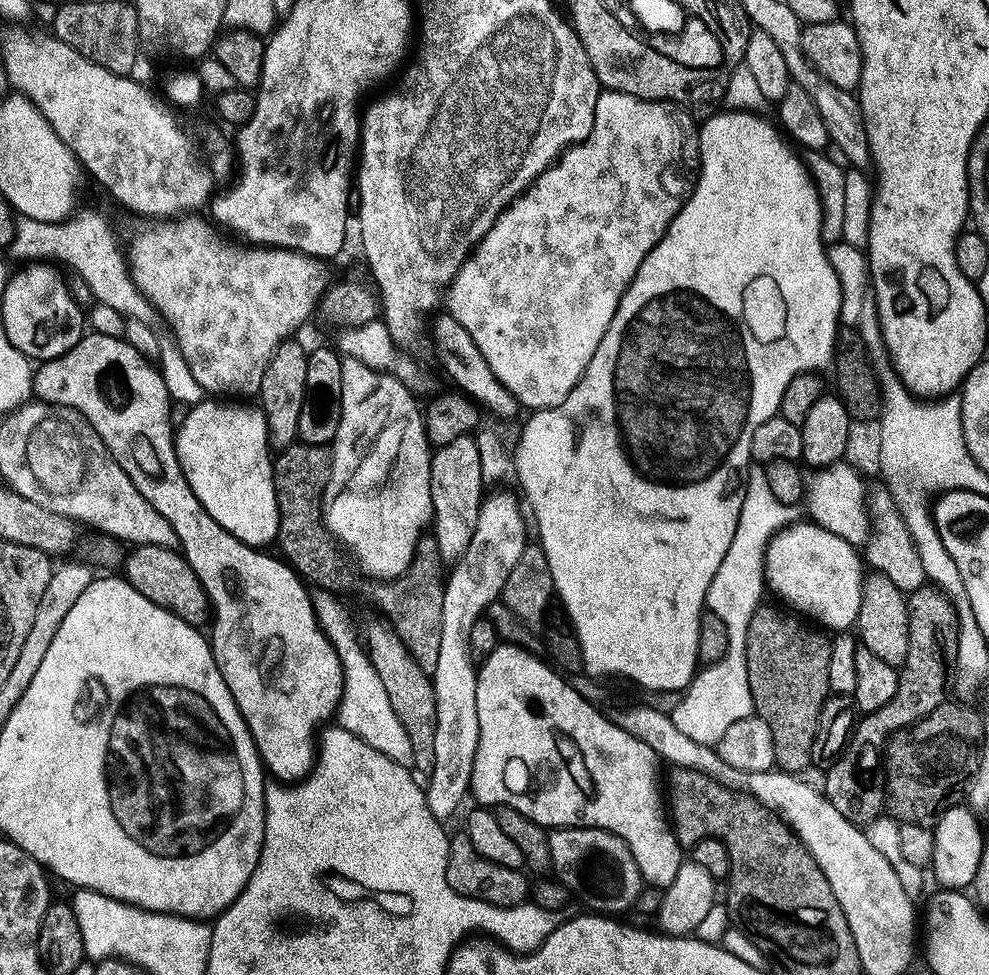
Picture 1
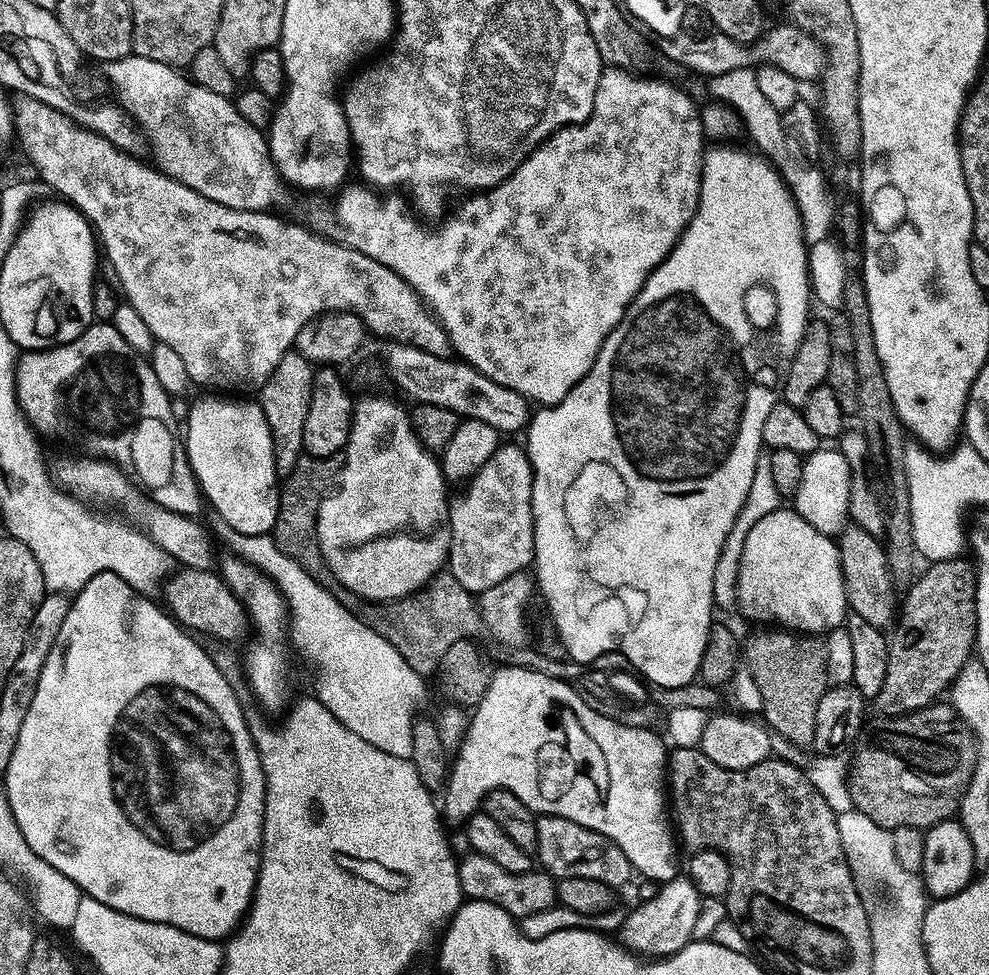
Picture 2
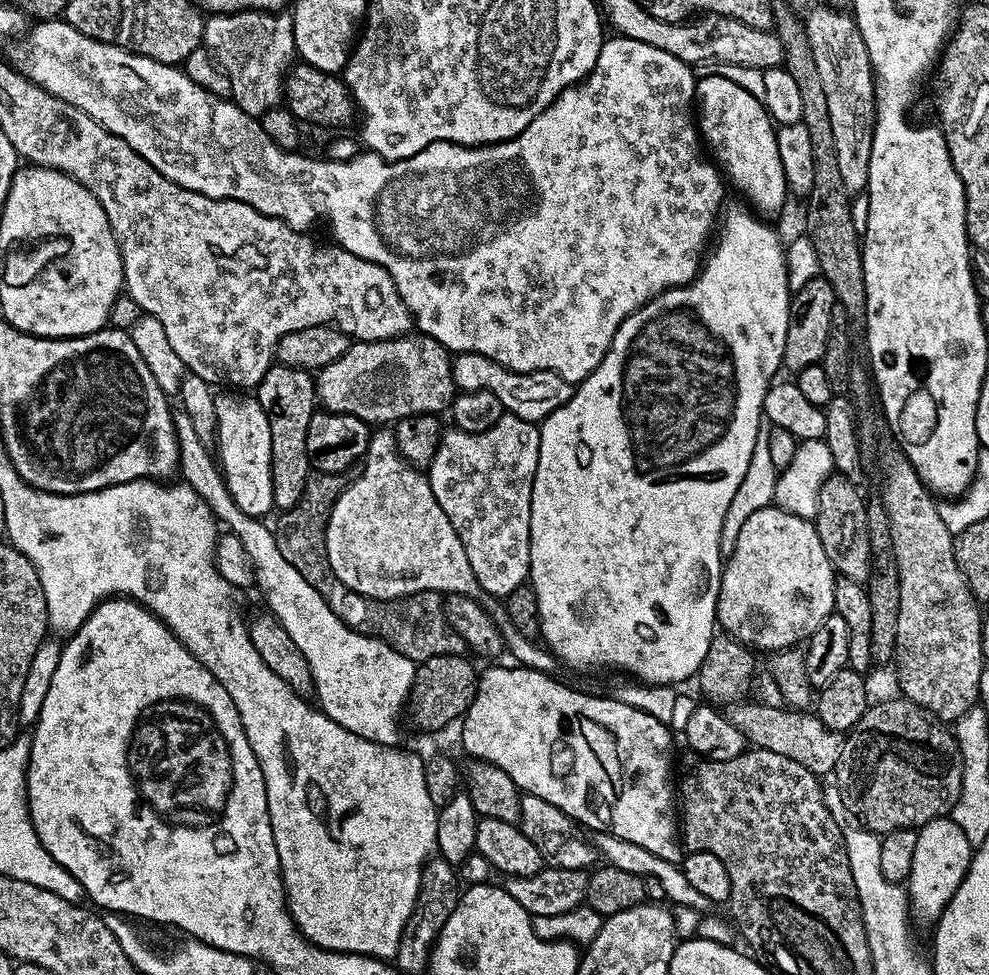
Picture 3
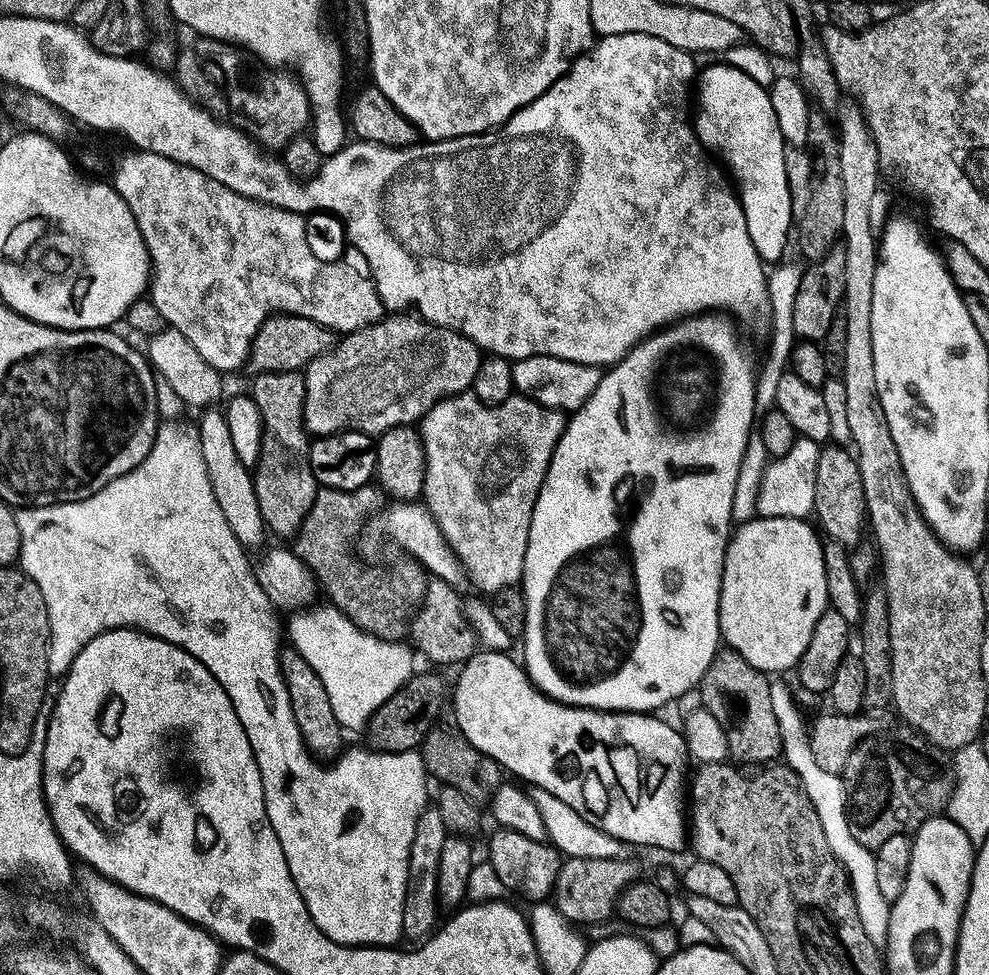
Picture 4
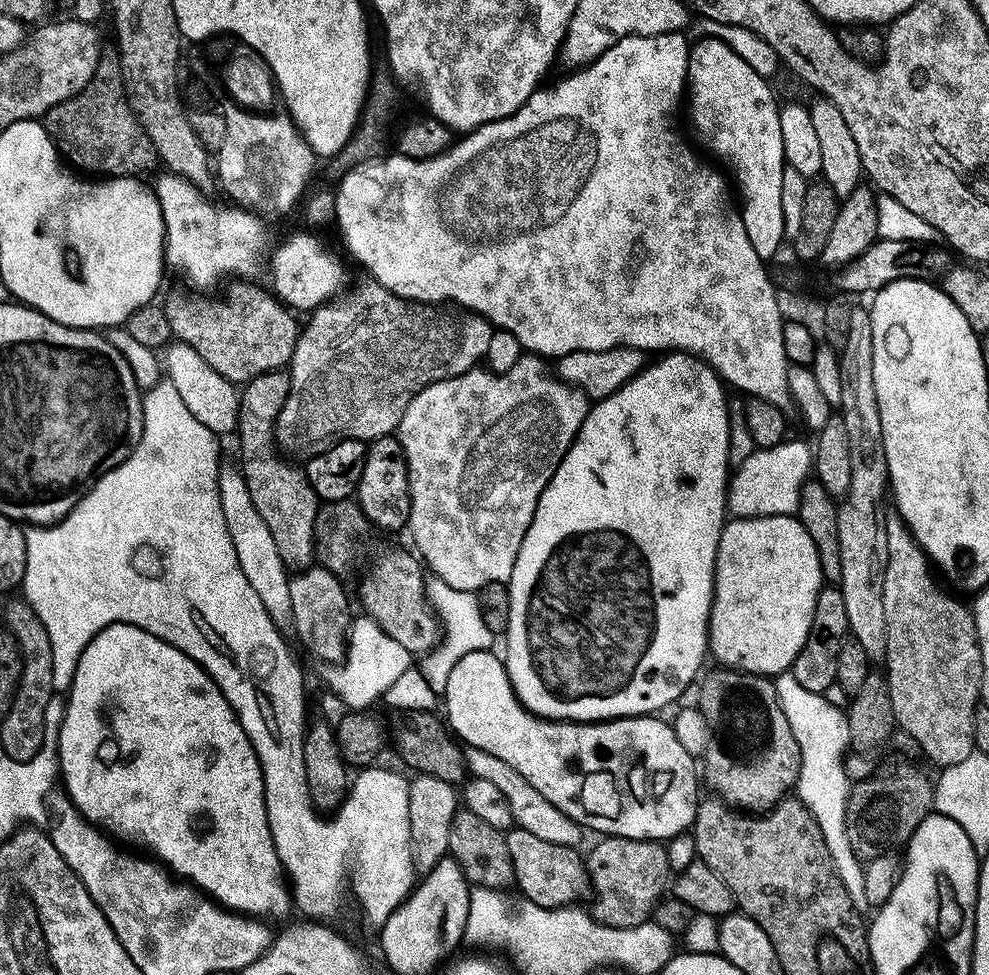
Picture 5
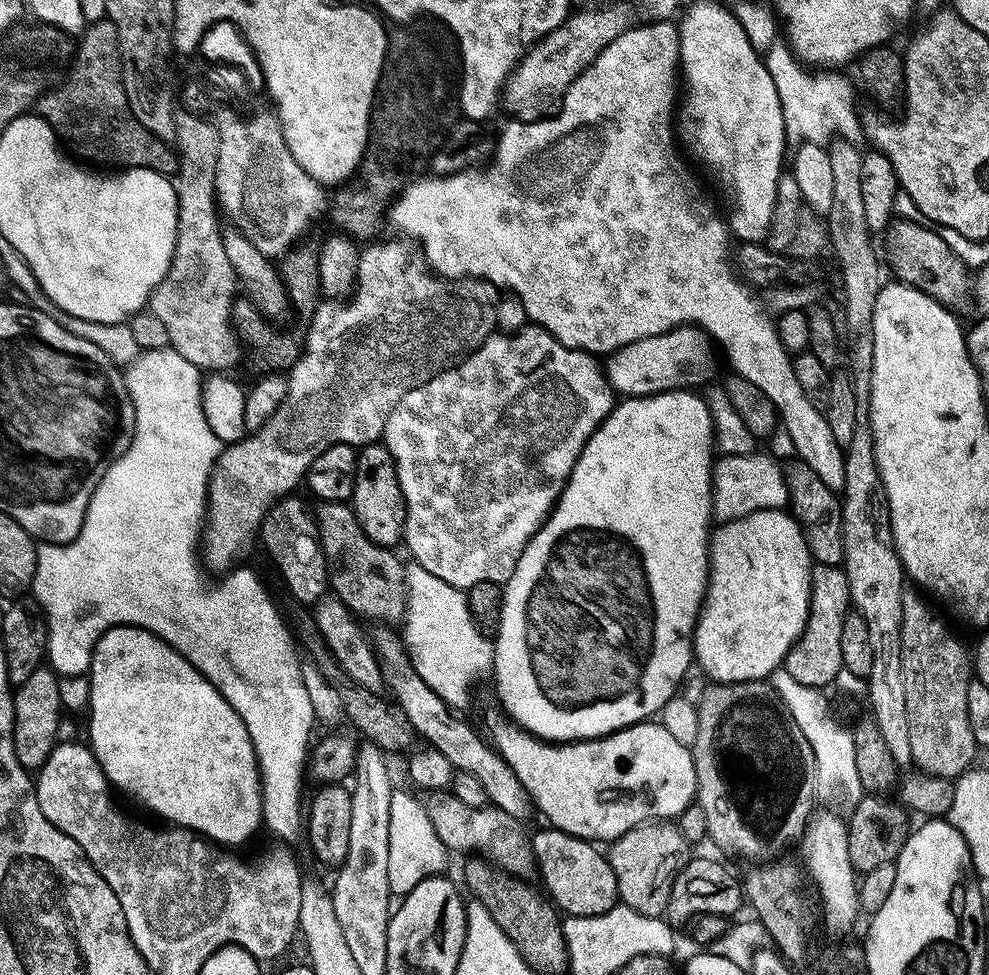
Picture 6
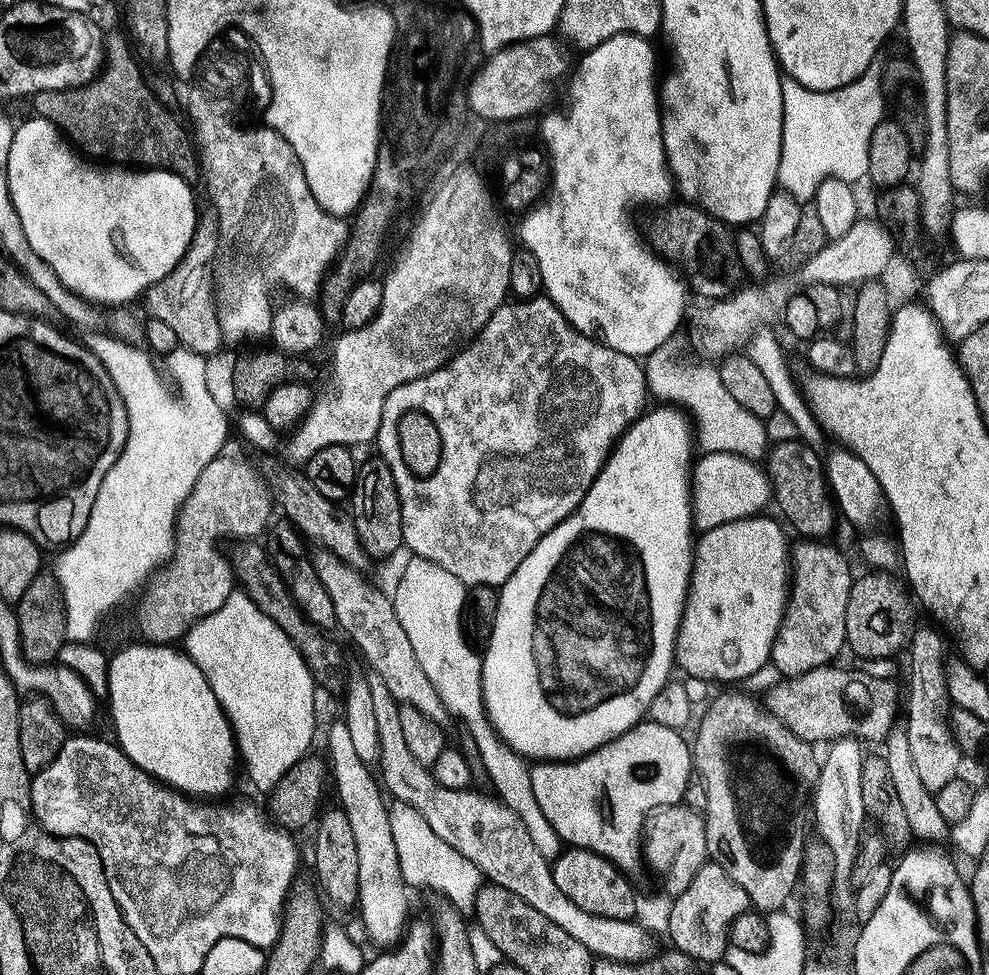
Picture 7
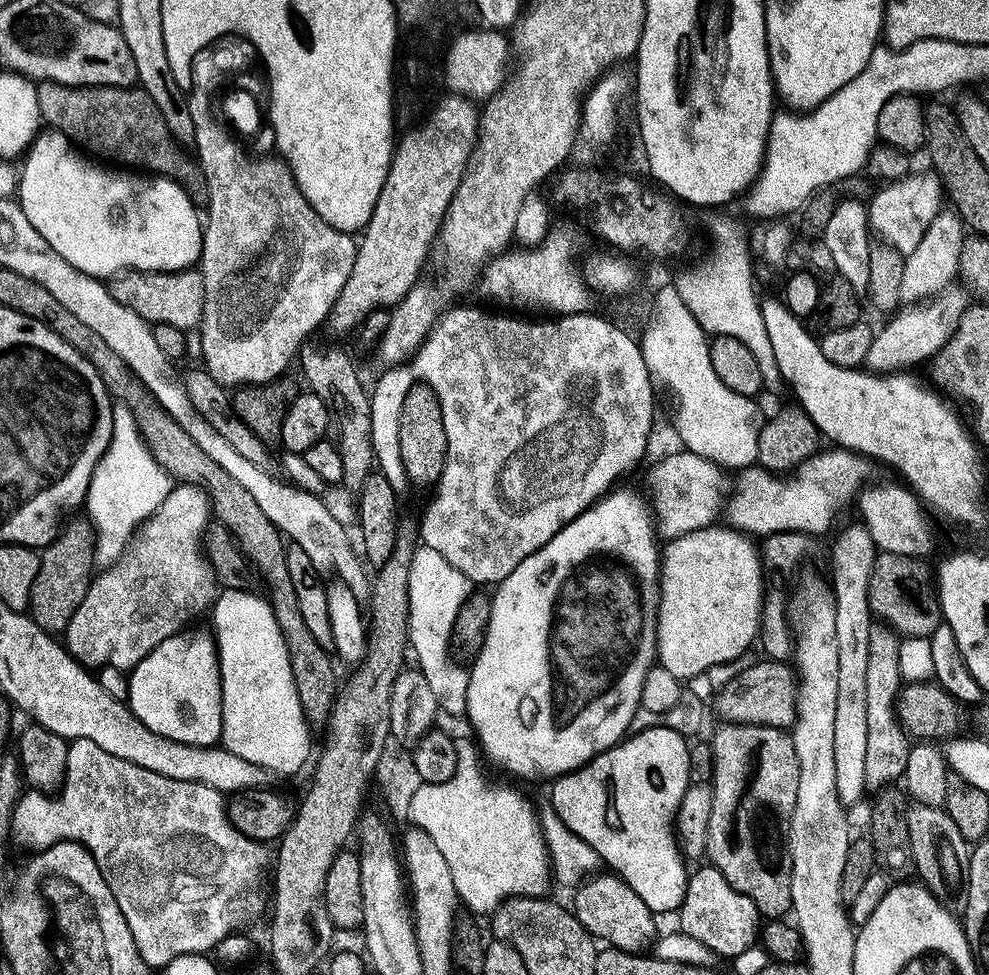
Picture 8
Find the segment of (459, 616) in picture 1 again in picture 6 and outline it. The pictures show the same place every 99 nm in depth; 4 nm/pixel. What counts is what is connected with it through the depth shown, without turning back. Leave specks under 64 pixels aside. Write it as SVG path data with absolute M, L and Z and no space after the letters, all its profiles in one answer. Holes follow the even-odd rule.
M525 326L511 334L493 334L489 336L488 341L485 342L473 356L469 356L468 359L463 360L458 367L451 368L442 374L438 374L438 378L434 378L430 382L426 382L422 386L410 390L410 394L406 394L406 398L402 398L402 402L398 402L398 406L394 406L394 410L390 414L390 418L384 427L382 442L390 450L390 454L394 458L396 469L398 470L398 482L402 486L402 494L404 495L404 501L408 507L408 517L404 523L403 543L405 545L408 544L409 550L412 551L411 559L415 561L415 563L420 564L426 570L430 570L430 574L434 574L434 578L442 578L442 582L446 582L450 586L454 586L461 590L467 590L470 586L474 586L474 582L494 582L501 586L507 584L518 566L518 558L522 558L522 550L528 545L530 538L534 538L534 534L537 530L544 525L544 521L548 519L552 509L555 508L557 500L560 499L560 495L564 493L564 486L567 484L588 439L595 434L596 429L599 428L600 424L611 414L614 407L614 399L612 400L612 398L614 398L614 391L605 376L605 369L602 367L601 361L599 360L598 362L596 360L599 359L597 359L595 355L582 352L578 348L568 348L562 342L558 342L558 338L554 338L545 330L545 328L539 326Z

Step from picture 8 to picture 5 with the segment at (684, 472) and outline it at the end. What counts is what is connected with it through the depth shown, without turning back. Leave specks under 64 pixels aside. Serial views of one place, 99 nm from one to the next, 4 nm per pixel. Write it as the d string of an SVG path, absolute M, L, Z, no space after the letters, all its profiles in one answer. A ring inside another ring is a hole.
M785 439L773 448L757 448L746 462L735 465L728 482L727 511L733 517L741 516L796 516L800 511L800 491L808 483L813 471L813 449L800 440Z

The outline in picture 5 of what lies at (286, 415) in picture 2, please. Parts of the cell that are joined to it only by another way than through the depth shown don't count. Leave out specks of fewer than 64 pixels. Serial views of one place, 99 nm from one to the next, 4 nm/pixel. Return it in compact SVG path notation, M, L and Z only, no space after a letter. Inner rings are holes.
M287 371L263 372L249 380L240 392L240 409L236 432L240 436L240 460L244 481L249 487L255 509L266 522L279 557L289 570L306 569L317 559L316 515L322 503L310 486L307 475L295 468L278 451L276 423L278 414L292 389L292 378Z

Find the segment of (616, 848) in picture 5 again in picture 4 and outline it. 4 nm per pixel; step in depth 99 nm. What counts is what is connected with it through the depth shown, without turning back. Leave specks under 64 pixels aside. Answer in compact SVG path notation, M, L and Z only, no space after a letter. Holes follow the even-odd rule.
M567 857L561 863L560 873L552 888L551 903L577 926L602 923L608 915L613 915L620 893L638 880L636 864L628 859Z

